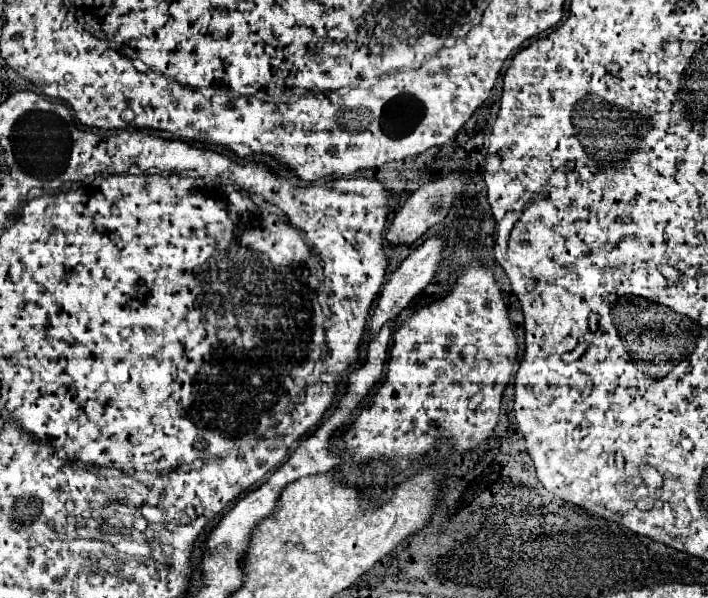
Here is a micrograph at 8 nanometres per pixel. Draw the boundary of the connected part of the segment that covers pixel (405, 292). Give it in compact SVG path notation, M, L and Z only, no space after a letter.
M429 238L425 240L419 248L415 248L403 262L401 266L389 276L389 280L383 284L383 290L379 294L379 300L377 300L377 310L373 312L373 318L371 318L371 324L369 324L369 332L371 332L371 340L375 338L375 334L391 320L395 320L399 316L399 312L413 300L415 294L419 294L429 282L431 278L435 276L437 272L437 264L443 256L443 246L445 246L445 240L443 238Z

